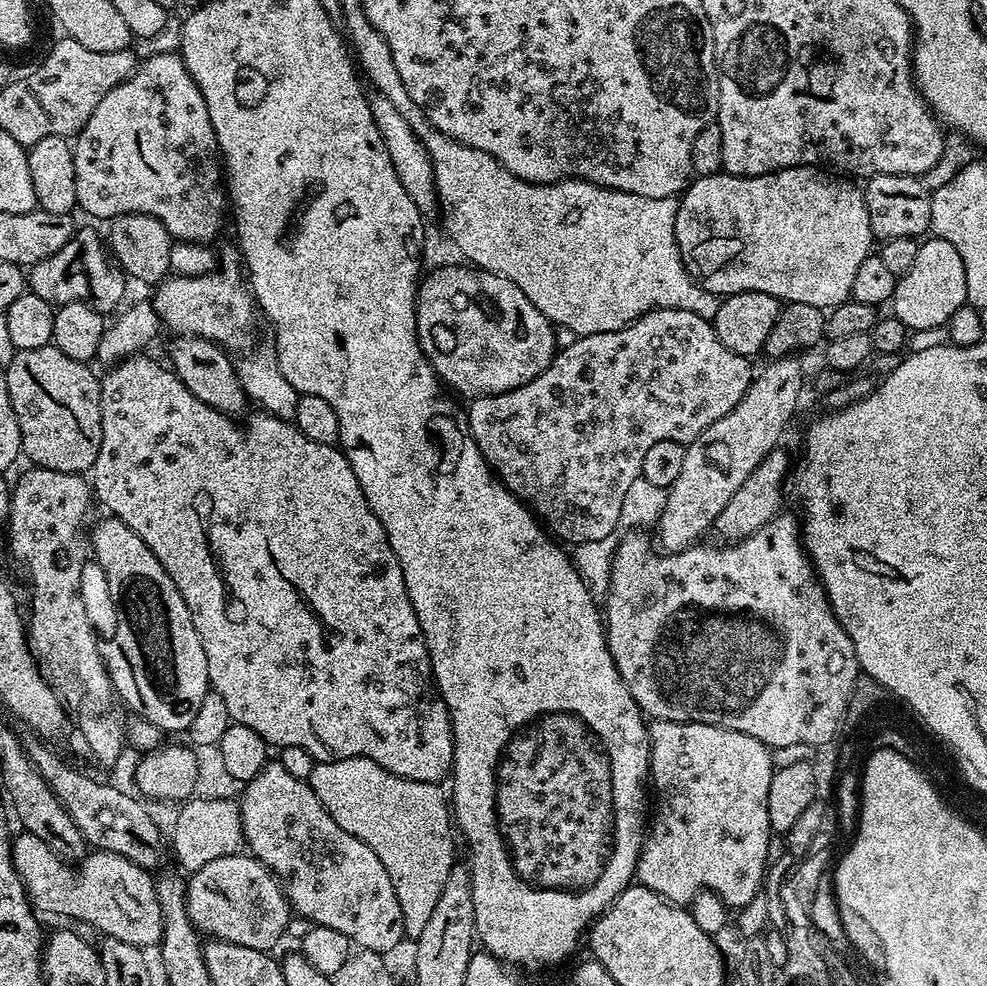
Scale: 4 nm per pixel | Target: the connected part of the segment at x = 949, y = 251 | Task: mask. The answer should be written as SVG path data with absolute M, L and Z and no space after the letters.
M928 238L920 244L910 270L897 279L890 312L912 332L930 332L943 329L954 312L967 304L966 266L962 266L958 250L950 242Z

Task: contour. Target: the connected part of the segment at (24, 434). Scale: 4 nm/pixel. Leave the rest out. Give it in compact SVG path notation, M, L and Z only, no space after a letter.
M47 344L38 350L17 351L16 357L3 369L2 375L10 390L10 406L14 406L14 414L18 418L20 447L35 467L84 474L94 466L98 446L102 446L102 410L100 380L88 368L91 367L85 361L66 358L62 350Z

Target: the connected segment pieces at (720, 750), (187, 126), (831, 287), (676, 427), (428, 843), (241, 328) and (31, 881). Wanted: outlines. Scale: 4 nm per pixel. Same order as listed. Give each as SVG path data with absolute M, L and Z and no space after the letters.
M652 720L648 724L648 736L652 739L652 759L650 761L650 784L656 787L656 813L651 813L650 827L646 832L644 847L640 850L640 861L636 864L635 879L650 890L663 896L670 904L681 906L691 905L699 892L712 892L729 909L739 910L758 895L761 895L762 885L770 867L768 851L774 839L770 826L770 810L766 806L766 798L770 798L770 778L772 777L773 749L758 738L750 738L750 734L742 734L738 730L723 728L717 724L702 722L670 722L669 720Z
M175 51L172 52L156 52L153 56L146 57L145 60L143 57L137 63L136 71L118 86L114 86L110 90L110 94L106 94L106 98L102 98L102 102L98 102L98 106L94 106L94 114L90 114L86 126L75 137L72 150L74 182L78 182L76 203L81 209L85 208L90 215L104 220L103 222L111 222L116 217L126 214L150 214L154 218L158 218L158 222L162 222L162 226L166 226L173 241L211 245L212 239L219 234L220 227L224 224L224 216L226 220L226 180L222 175L220 147L218 138L214 134L214 126L210 122L210 110L206 110L206 98L202 98L202 90L198 90L198 82L194 82L190 70L186 70L184 57Z
M816 166L802 168L784 168L781 172L771 172L765 176L731 176L723 170L713 176L696 176L684 189L679 197L680 209L676 215L676 241L678 250L682 254L682 262L686 270L692 275L692 281L702 286L707 292L718 297L733 296L739 292L761 292L775 296L781 302L789 304L805 304L821 310L831 310L844 303L852 294L854 273L858 266L873 251L874 237L870 230L870 214L864 201L863 191L855 188L853 181L841 178L828 170L821 170Z
M655 308L652 312L638 317L632 324L628 324L624 328L613 332L582 336L571 342L573 344L568 344L565 348L563 345L557 351L552 365L546 370L542 370L542 374L538 374L538 378L534 378L509 392L475 397L469 403L472 405L466 408L466 415L468 430L472 433L482 458L486 458L486 462L492 467L493 472L503 480L518 499L524 501L525 505L531 508L533 513L547 525L553 537L559 538L561 541L569 540L569 545L575 546L582 542L598 542L602 538L613 535L620 522L624 495L626 495L629 486L633 484L634 478L638 478L643 473L646 450L650 450L650 446L658 446L658 442L674 442L681 446L687 446L691 440L698 438L698 434L702 434L702 430L706 430L706 426L714 426L714 422L718 422L718 418L730 414L730 410L734 410L734 406L738 406L738 402L744 397L748 387L752 385L754 368L752 372L751 366L748 365L751 364L749 357L734 354L734 350L726 350L726 346L722 346L722 342L718 342L718 334L705 317L681 308Z
M365 756L317 762L310 783L314 794L318 794L326 806L330 818L334 818L346 834L354 834L358 842L366 842L366 846L378 854L382 866L386 866L386 874L390 874L394 894L398 894L398 906L402 906L405 937L420 936L422 930L426 930L426 922L430 922L430 914L434 914L434 906L438 906L442 886L446 886L446 878L457 859L456 844L452 841L454 820L450 815L450 800L445 789L443 792L439 783L414 782L390 774Z
M235 247L226 249L224 253L222 251L219 253L218 263L212 271L201 276L169 275L155 289L155 292L154 305L160 316L161 325L165 329L169 328L177 337L200 336L225 349L233 350L232 348L238 347L251 334L252 327L256 324L256 316L258 320L258 309L246 279L245 269L242 267L242 257Z
M25 831L19 835L12 840L12 865L37 913L49 912L52 916L69 916L72 920L81 920L97 928L104 936L118 938L118 942L130 942L145 950L151 949L151 944L156 946L161 943L163 916L156 897L156 881L145 869L118 854L99 850L89 851L83 860L75 864L54 854L54 850L50 850L42 838Z

